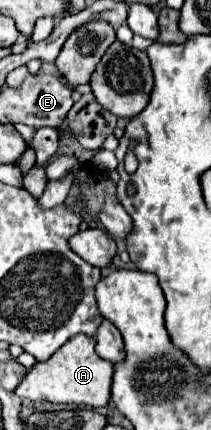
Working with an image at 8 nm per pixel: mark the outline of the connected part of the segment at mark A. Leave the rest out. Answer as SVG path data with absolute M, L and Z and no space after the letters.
M76 334L52 358L46 362L36 362L34 368L28 370L18 384L16 394L26 400L48 400L60 404L86 404L90 408L104 408L110 402L112 374L114 364L94 352L94 338Z

